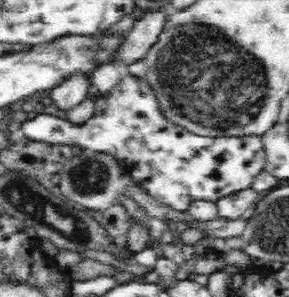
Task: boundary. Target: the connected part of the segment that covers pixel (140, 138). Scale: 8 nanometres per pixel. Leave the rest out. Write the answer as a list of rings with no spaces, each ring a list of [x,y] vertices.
[[[127,75],[108,92],[109,96],[94,98],[95,114],[83,124],[73,124],[67,118],[44,113],[21,122],[20,131],[30,141],[59,147],[81,146],[88,151],[110,154],[125,167],[125,172],[134,182],[140,184],[153,199],[179,212],[187,210],[193,201],[206,200],[216,203],[224,196],[253,185],[254,177],[266,169],[265,151],[260,136],[206,137],[189,132],[170,123],[159,114],[160,107],[151,88],[145,77]]]

